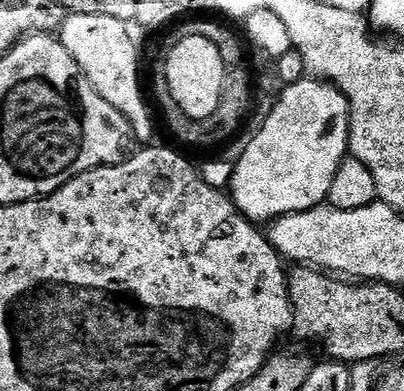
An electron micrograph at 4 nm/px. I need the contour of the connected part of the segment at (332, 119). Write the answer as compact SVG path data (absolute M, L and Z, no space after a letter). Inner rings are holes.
M301 78L297 84L289 84L281 91L280 101L274 106L266 126L258 130L254 142L246 146L246 154L232 170L230 195L237 212L253 222L271 222L280 216L305 212L321 207L327 201L330 182L338 174L338 166L349 155L348 150L348 103L344 95L323 80Z

